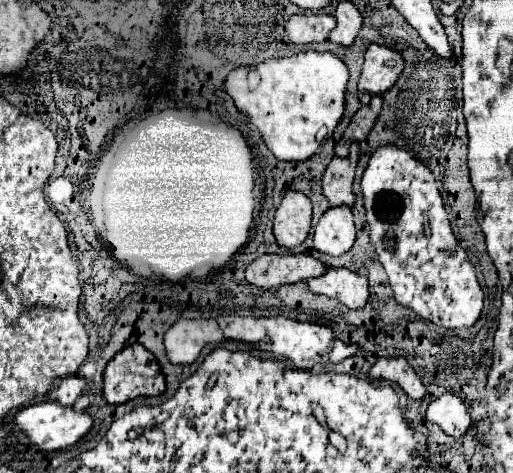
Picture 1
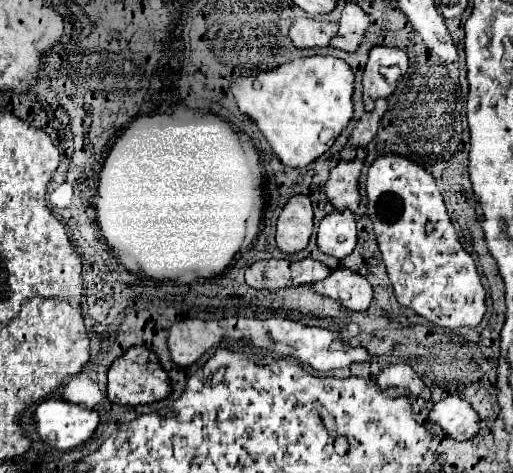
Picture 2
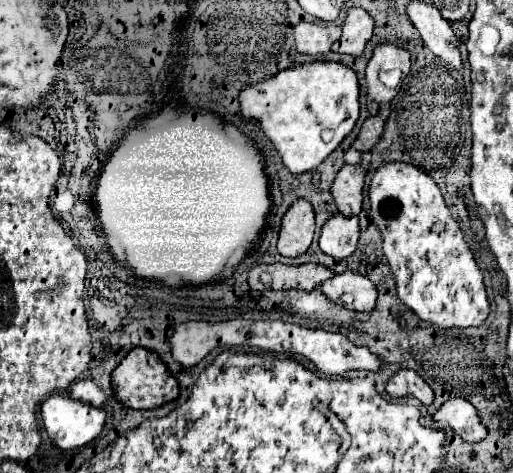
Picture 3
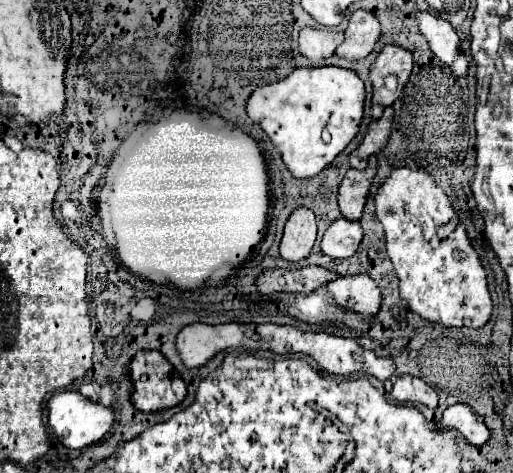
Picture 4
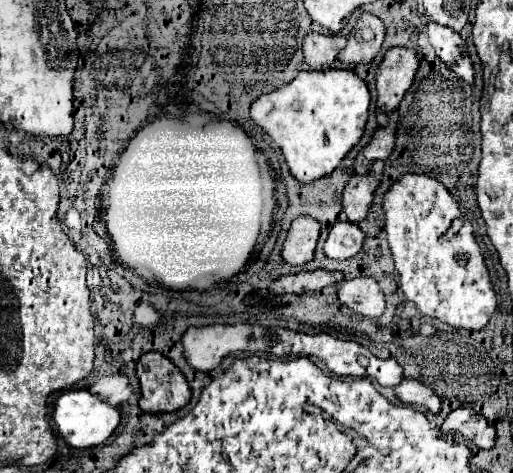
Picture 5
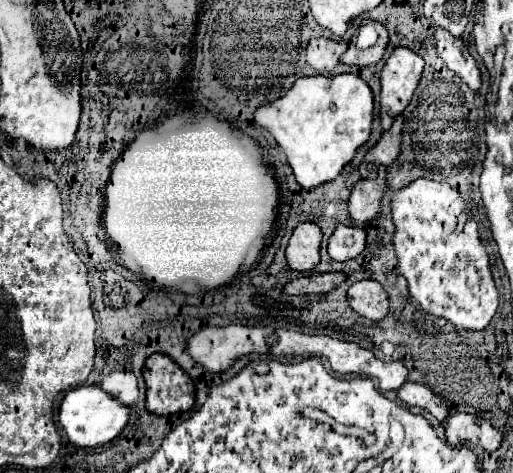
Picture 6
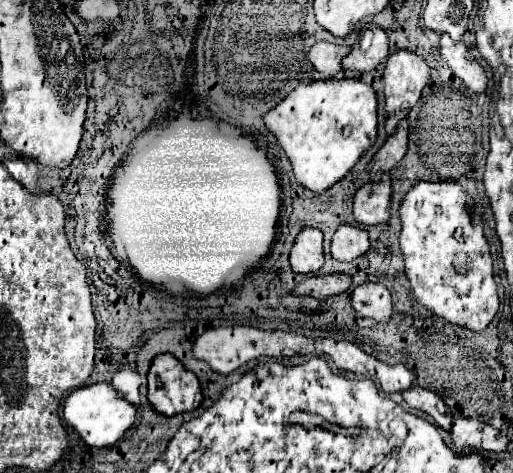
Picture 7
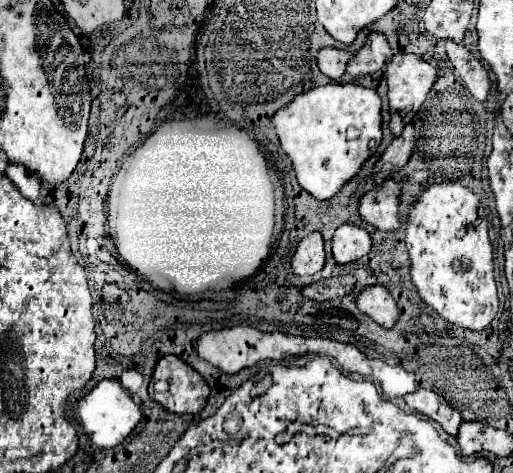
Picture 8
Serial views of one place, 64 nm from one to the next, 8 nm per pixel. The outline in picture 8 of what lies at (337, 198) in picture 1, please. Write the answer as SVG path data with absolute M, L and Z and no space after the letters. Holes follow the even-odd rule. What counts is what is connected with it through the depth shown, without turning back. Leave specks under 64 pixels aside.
M388 178L380 190L368 192L360 202L360 216L378 230L396 232L400 228L400 186Z

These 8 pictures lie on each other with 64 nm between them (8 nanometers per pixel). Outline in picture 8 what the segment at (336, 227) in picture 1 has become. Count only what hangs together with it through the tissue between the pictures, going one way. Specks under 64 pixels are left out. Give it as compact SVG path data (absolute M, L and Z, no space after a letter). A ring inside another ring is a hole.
M344 224L334 232L332 238L332 254L338 264L350 264L364 254L368 254L372 248L372 240L368 230L354 226L354 224Z

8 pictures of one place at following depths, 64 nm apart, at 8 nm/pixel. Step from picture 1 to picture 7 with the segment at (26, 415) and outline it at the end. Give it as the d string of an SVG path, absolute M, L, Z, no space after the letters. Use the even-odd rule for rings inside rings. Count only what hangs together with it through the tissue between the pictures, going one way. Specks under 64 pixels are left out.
M98 382L86 388L78 388L68 396L64 404L64 420L72 430L80 434L80 438L88 446L106 448L106 446L114 446L134 424L136 406L130 404L120 392L116 392L116 388L110 382Z

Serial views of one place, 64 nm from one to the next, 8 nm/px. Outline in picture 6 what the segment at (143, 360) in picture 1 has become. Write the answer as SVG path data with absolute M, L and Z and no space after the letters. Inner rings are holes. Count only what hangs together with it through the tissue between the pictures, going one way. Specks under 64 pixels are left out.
M152 354L146 362L148 372L144 374L146 386L148 386L148 396L146 396L146 408L152 414L160 416L170 416L170 414L180 414L186 412L194 406L196 400L196 386L192 378L166 354Z

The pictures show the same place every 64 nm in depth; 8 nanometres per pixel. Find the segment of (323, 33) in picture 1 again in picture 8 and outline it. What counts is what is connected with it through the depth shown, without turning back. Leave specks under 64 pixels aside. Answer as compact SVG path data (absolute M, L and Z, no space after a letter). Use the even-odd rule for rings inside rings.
M322 48L318 54L318 68L322 74L338 82L342 74L346 72L346 64L352 60L352 54L348 50L338 48Z

